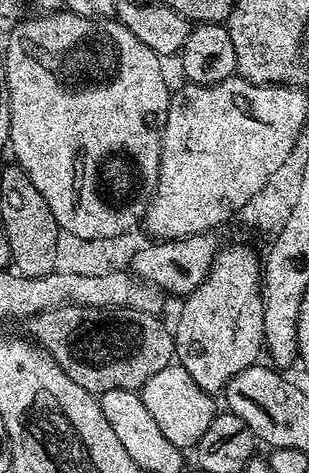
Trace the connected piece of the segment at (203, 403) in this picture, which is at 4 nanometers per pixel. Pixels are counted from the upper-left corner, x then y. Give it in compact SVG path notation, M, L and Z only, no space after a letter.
M178 364L161 368L161 372L149 376L143 385L141 397L169 444L184 452L190 451L201 440L201 436L205 436L217 413L216 399L197 388L197 380L193 380L193 376L189 376L189 372L185 372L185 368Z

